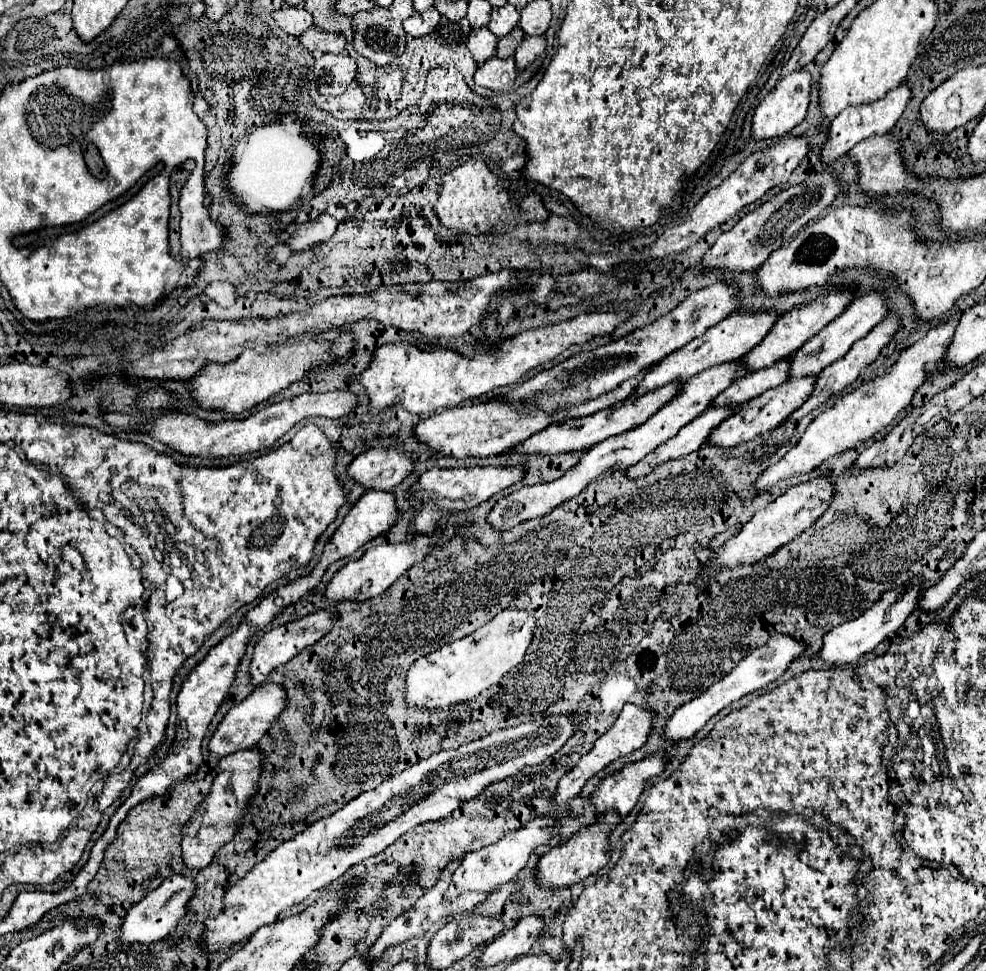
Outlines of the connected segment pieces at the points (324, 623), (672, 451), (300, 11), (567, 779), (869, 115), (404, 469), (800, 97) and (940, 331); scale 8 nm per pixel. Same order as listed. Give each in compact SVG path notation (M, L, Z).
M315 610L309 616L289 622L285 626L279 626L271 632L267 632L263 636L263 640L255 646L253 652L253 660L251 660L251 684L261 684L267 680L267 676L273 672L273 668L279 668L283 664L287 664L291 658L295 658L299 652L303 652L307 646L313 646L315 642L319 642L321 638L327 636L327 632L333 628L337 620L337 612L335 610Z
M711 408L711 410L703 412L703 416L697 416L695 420L691 420L691 424L683 426L683 430L679 430L677 436L667 440L667 444L659 444L659 448L655 448L655 452L647 454L643 460L639 460L639 464L631 466L627 476L629 478L645 476L661 462L697 452L703 444L707 444L707 436L711 434L711 430L715 430L731 414L733 414L733 408Z
M283 6L273 12L273 18L279 28L293 36L301 36L303 30L313 26L313 16L303 6Z
M625 704L625 706L623 706L623 712L621 712L619 718L617 718L617 722L595 742L595 746L591 748L591 752L585 754L585 756L579 760L579 764L577 764L569 774L565 774L565 776L559 780L557 794L555 794L553 802L555 802L555 804L565 804L565 802L569 802L571 798L575 798L575 796L581 792L581 788L585 786L585 782L587 782L589 778L593 778L597 772L601 772L603 768L607 768L611 762L615 762L615 760L619 760L619 758L631 754L633 750L639 750L639 748L647 742L647 736L649 736L649 732L651 732L651 728L653 728L653 712L651 712L649 708L635 706L635 704Z
M901 84L899 88L893 88L891 92L887 92L887 96L875 100L875 104L857 104L851 108L845 108L833 122L829 128L829 138L821 150L821 158L825 164L829 164L831 160L847 154L857 142L873 136L873 134L883 134L887 130L891 130L897 120L901 118L903 110L907 108L907 102L911 100L911 86L909 84Z
M371 448L359 454L351 466L349 476L369 490L393 490L415 470L417 454L397 448Z
M803 68L799 72L787 74L771 94L765 96L765 100L757 106L755 116L753 116L753 136L757 140L767 140L767 138L781 138L785 136L793 126L797 126L805 116L809 108L809 96L811 96L811 74Z
M955 312L947 322L941 322L933 326L921 340L911 344L899 354L899 360L895 366L885 372L883 376L877 376L869 384L859 386L857 390L845 394L835 402L835 406L821 412L805 430L801 440L773 466L769 466L761 478L757 480L755 488L765 492L771 486L775 486L779 480L791 478L795 474L807 474L819 464L823 464L827 458L837 456L849 448L859 446L861 442L873 438L877 432L881 432L885 426L889 426L895 416L911 404L911 398L919 386L923 386L929 380L929 374L935 370L937 362L943 358L943 352L947 350L947 344L951 344L951 336L955 334L955 328L959 324L959 316L963 312Z

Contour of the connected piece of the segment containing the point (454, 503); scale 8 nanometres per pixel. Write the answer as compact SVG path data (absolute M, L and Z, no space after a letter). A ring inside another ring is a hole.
M469 466L469 468L427 470L425 474L421 474L419 482L411 488L415 494L413 496L415 518L411 522L413 532L433 532L443 518L479 506L481 502L489 500L493 494L523 480L523 476L525 476L523 466Z

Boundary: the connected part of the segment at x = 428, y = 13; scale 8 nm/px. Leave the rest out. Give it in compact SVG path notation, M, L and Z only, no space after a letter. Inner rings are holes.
M437 8L425 10L425 12L415 12L411 18L407 18L403 22L403 28L409 36L425 36L429 32L435 30L435 26L439 24L439 12Z

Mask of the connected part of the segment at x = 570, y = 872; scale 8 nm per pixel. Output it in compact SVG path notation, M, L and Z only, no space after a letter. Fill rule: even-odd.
M607 810L603 816L597 816L597 822L571 834L561 846L555 846L547 854L541 856L535 882L545 888L559 888L559 886L571 886L571 884L583 882L587 876L597 874L609 862L609 854L607 854L609 838L621 822L623 818L615 810Z

